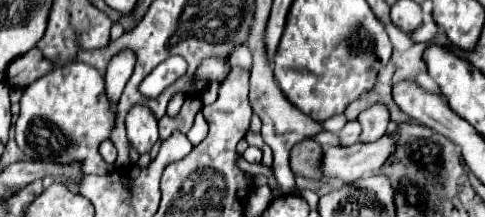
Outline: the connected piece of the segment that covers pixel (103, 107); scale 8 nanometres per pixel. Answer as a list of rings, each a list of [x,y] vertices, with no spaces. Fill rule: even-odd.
[[[74,61],[64,67],[52,69],[48,75],[40,77],[36,83],[28,85],[20,99],[20,117],[16,121],[16,143],[24,151],[24,155],[32,161],[46,161],[56,165],[72,165],[80,163],[82,173],[94,173],[94,175],[106,175],[114,167],[104,163],[100,157],[100,143],[110,139],[110,133],[114,129],[116,121],[116,107],[112,107],[106,89],[104,89],[104,77],[98,69]]]

